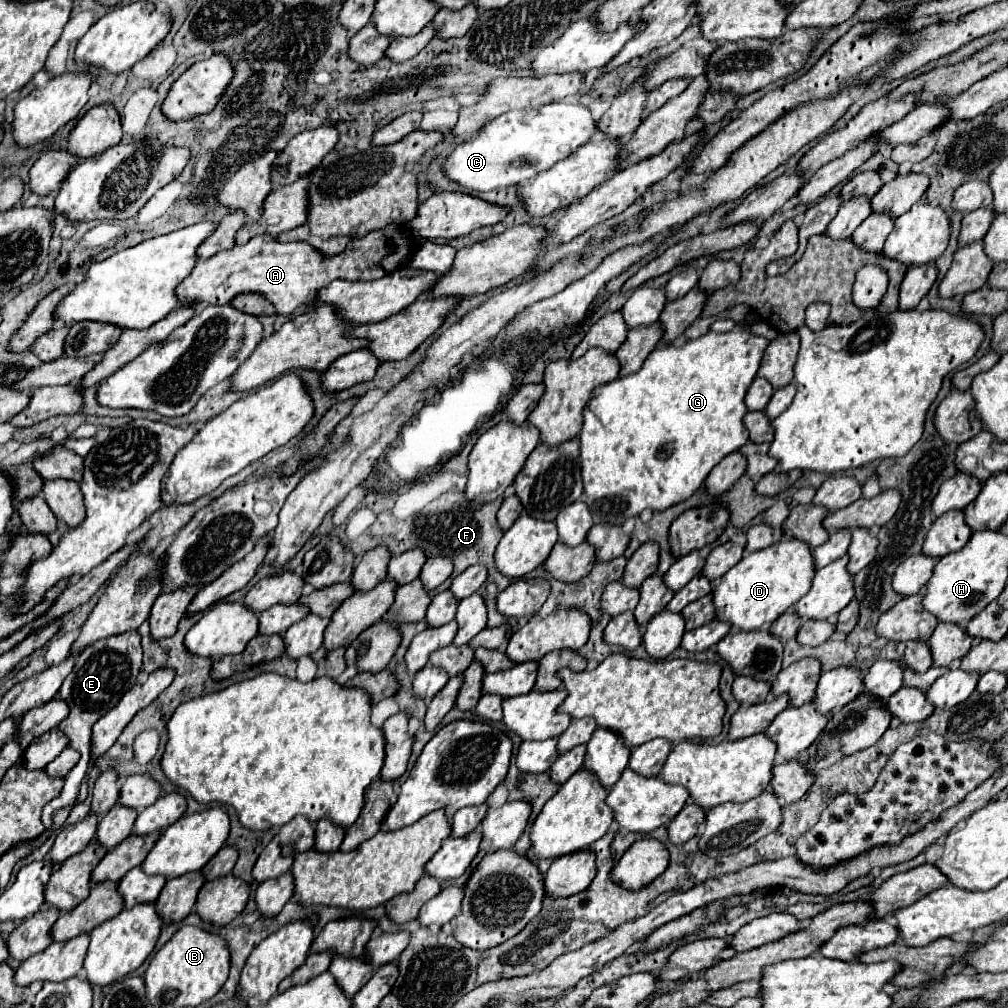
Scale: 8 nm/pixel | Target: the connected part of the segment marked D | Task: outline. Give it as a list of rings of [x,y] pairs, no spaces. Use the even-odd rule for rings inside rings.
[[[783,539],[779,543],[773,543],[771,547],[759,549],[755,553],[745,553],[743,559],[719,579],[719,583],[713,591],[713,601],[715,601],[715,609],[717,609],[715,617],[721,621],[729,621],[739,631],[765,629],[811,589],[813,575],[815,575],[813,553],[811,553],[809,545],[805,545],[805,541],[799,541],[799,539]]]

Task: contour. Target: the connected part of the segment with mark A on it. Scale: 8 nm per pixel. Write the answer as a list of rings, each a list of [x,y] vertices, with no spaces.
[[[399,227],[371,231],[363,239],[349,241],[347,249],[335,257],[319,255],[307,243],[279,243],[275,237],[255,235],[241,247],[219,251],[217,255],[199,261],[191,275],[177,285],[177,299],[181,305],[227,305],[241,293],[265,295],[281,315],[291,315],[297,307],[309,305],[317,289],[327,287],[335,279],[345,281],[371,281],[399,269],[413,253],[411,241]]]

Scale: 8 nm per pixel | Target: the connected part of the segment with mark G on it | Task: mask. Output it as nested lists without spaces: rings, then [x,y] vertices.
[[[741,321],[737,323],[731,331],[727,333],[705,333],[701,335],[699,339],[693,339],[693,341],[685,341],[681,345],[663,345],[659,343],[651,355],[645,359],[643,367],[629,375],[629,377],[619,377],[607,385],[599,385],[593,393],[591,393],[591,399],[583,411],[583,429],[581,429],[581,477],[583,477],[583,485],[585,485],[585,503],[589,505],[591,513],[593,513],[593,519],[595,523],[611,523],[611,525],[621,525],[625,519],[629,517],[637,517],[643,509],[653,509],[653,511],[663,511],[679,501],[685,501],[687,497],[691,497],[705,481],[705,477],[709,475],[709,471],[729,453],[733,451],[739,451],[747,441],[749,441],[749,433],[743,425],[743,417],[747,413],[747,407],[745,407],[745,393],[751,385],[751,381],[755,379],[757,375],[757,369],[759,369],[759,363],[761,363],[761,357],[763,357],[763,351],[767,347],[767,339],[763,339],[761,336],[753,335],[749,329],[747,329],[747,321]]]

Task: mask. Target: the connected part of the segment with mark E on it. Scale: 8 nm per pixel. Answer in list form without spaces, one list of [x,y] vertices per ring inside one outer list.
[[[125,631],[113,637],[105,637],[101,641],[95,641],[87,645],[73,667],[73,671],[65,677],[65,683],[61,685],[59,697],[65,699],[71,705],[71,713],[65,721],[61,721],[59,729],[67,733],[71,739],[71,747],[81,753],[79,763],[71,769],[64,777],[65,783],[61,794],[51,803],[43,807],[43,825],[49,829],[51,827],[51,815],[53,811],[75,803],[75,795],[79,791],[79,783],[87,773],[87,763],[89,763],[89,739],[91,739],[91,727],[93,723],[103,717],[107,711],[111,711],[119,699],[135,685],[137,675],[141,671],[141,659],[143,659],[143,649],[141,649],[141,635],[137,631]]]

